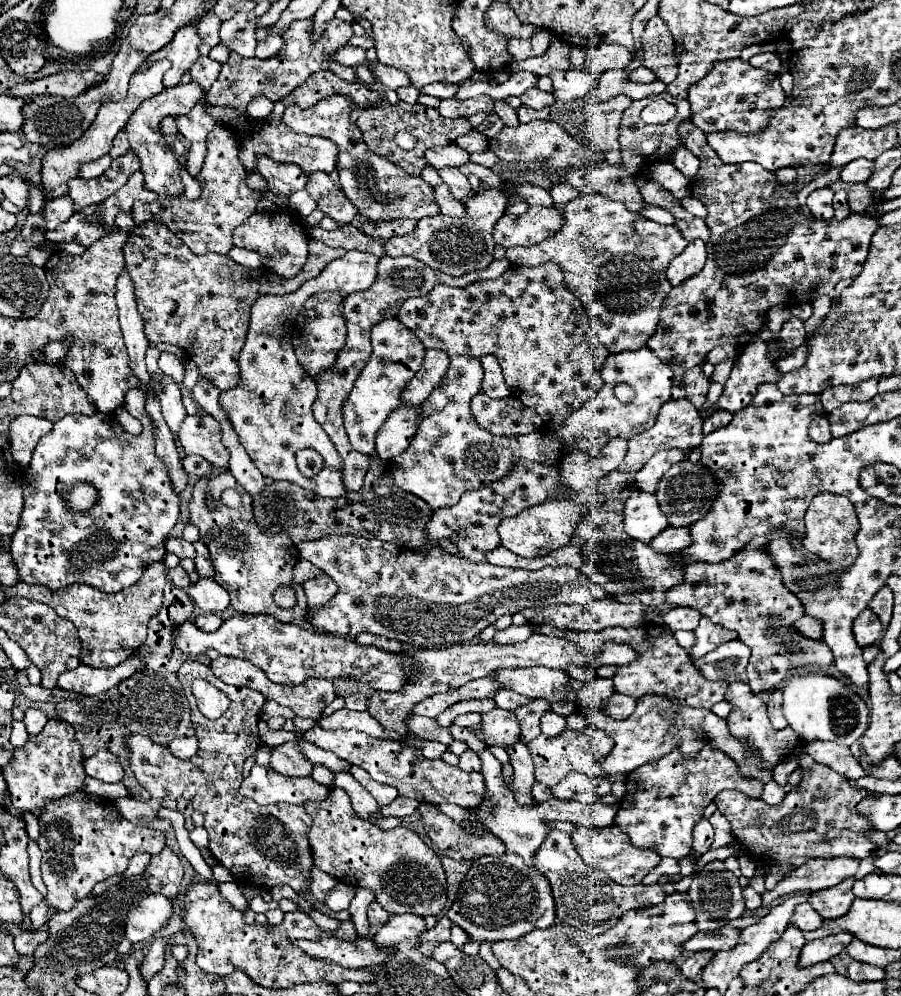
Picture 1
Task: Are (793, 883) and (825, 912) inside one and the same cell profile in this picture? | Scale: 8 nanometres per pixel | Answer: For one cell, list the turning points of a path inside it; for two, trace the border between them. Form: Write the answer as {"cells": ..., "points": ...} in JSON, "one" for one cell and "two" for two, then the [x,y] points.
{"cells":"two","points":[[809,894],[830,889],[831,887],[838,885],[839,883],[841,883],[841,881],[844,881],[845,879],[854,878]]}

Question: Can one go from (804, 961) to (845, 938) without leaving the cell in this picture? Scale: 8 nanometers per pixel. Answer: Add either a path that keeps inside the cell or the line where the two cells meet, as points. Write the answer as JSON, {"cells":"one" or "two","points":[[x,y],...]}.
{"cells":"one","points":[[827,945]]}

